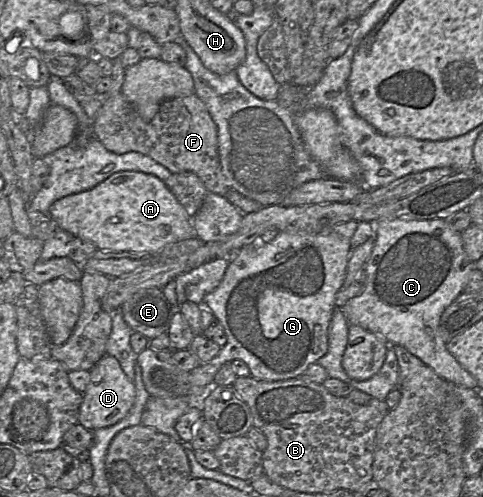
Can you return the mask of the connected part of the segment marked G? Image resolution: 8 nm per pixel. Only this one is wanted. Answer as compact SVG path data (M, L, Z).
M349 221L333 226L320 234L299 234L279 231L268 243L257 242L244 246L230 258L219 285L206 294L202 306L209 309L223 326L227 342L209 362L201 363L189 372L189 389L185 396L176 398L150 397L141 425L155 428L183 444L175 424L194 406L201 406L208 390L214 385L215 374L225 363L239 359L244 361L253 378L263 381L279 381L299 377L309 365L323 357L328 350L328 328L335 305L335 296L341 289L351 253L351 239L359 222Z

